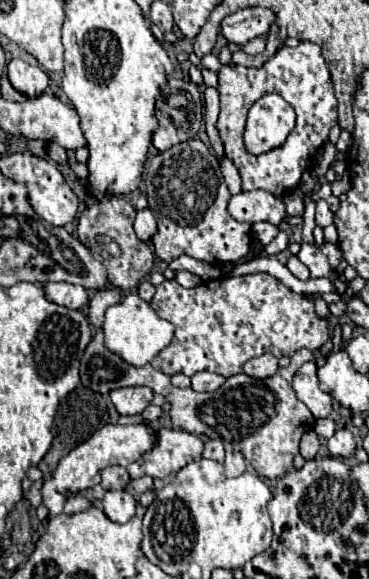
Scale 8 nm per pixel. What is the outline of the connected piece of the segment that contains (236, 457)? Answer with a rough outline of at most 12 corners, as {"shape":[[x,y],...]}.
{"shape":[[227,452],[223,466],[229,478],[247,470],[241,452]]}

